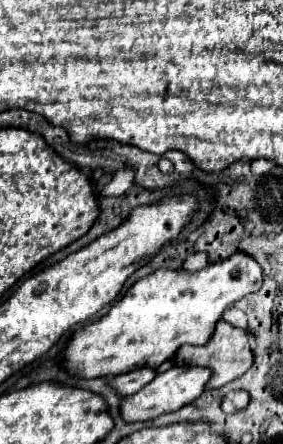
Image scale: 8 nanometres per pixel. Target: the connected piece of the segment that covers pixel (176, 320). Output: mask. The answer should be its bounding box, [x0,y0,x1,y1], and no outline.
[64,251,262,377]

